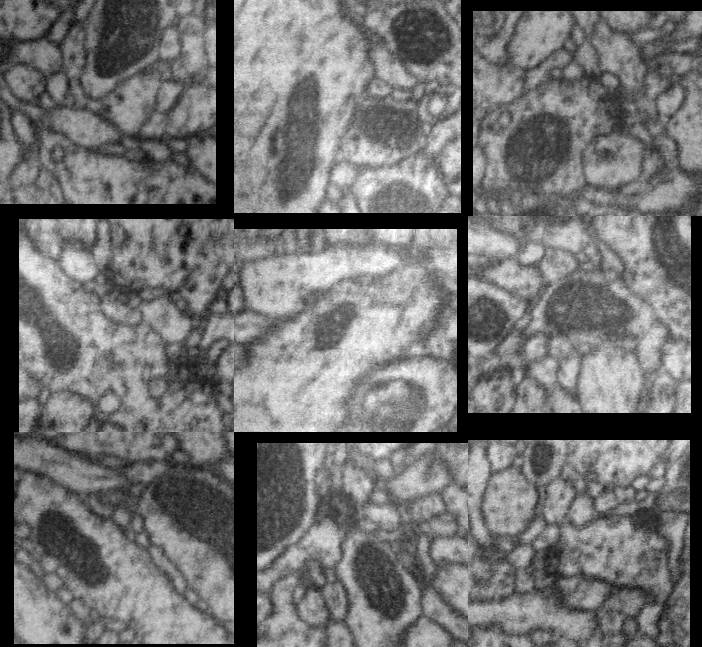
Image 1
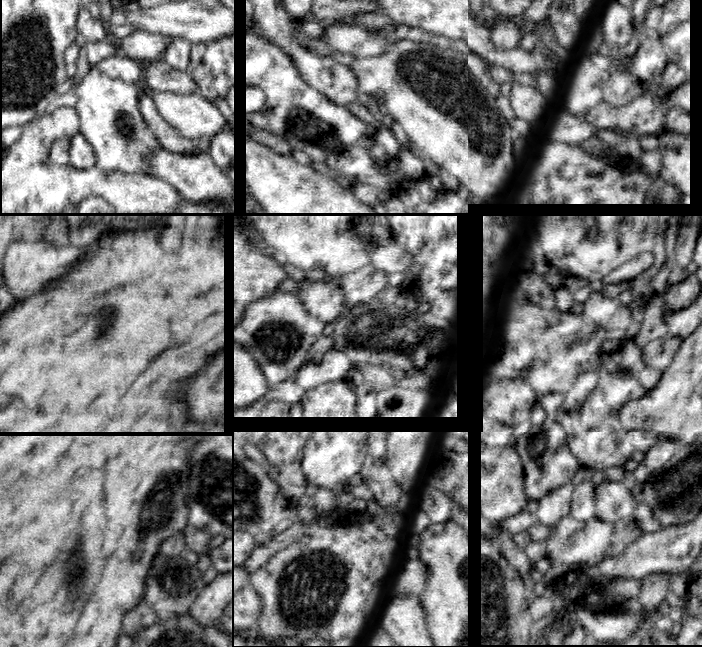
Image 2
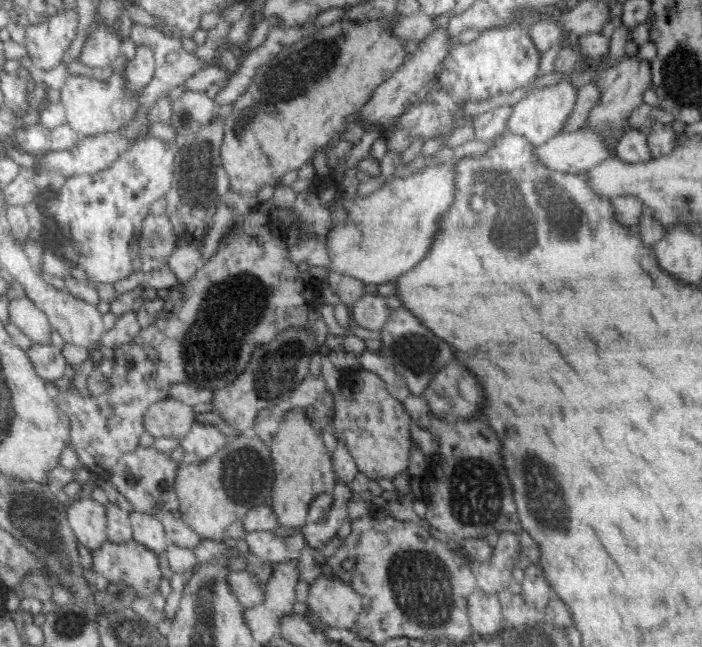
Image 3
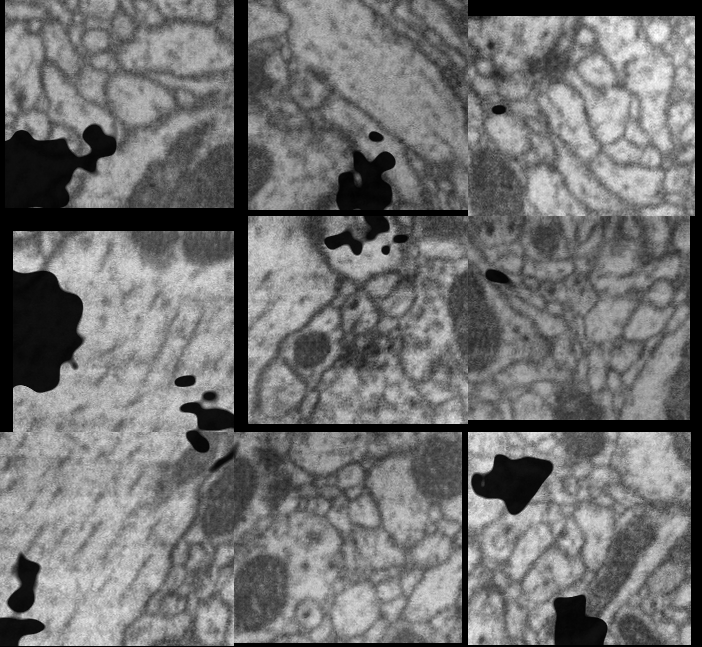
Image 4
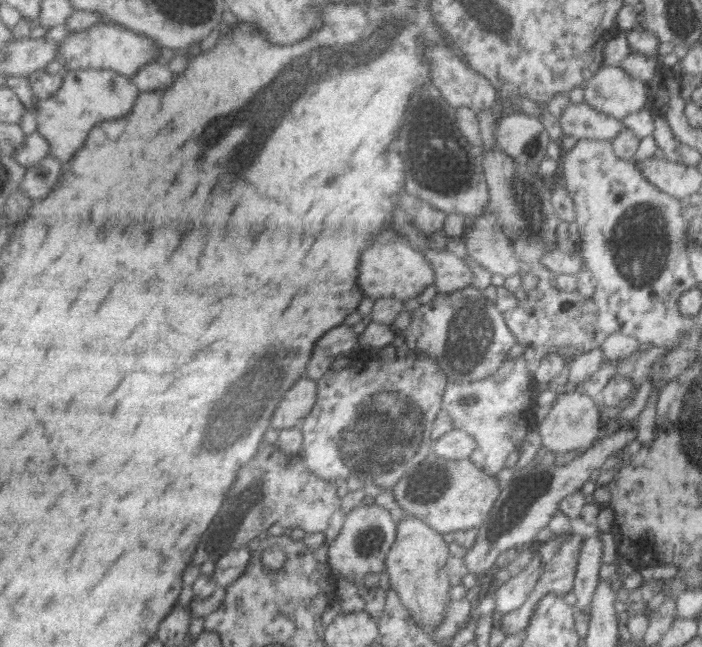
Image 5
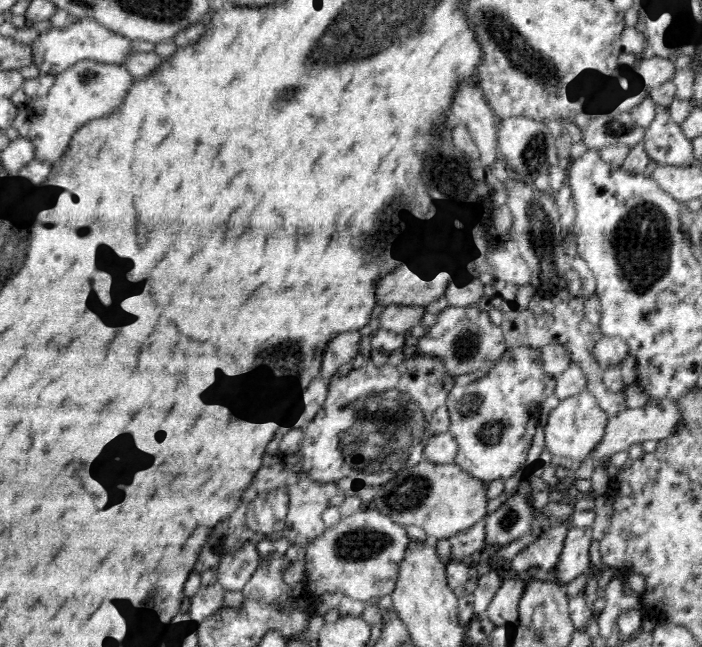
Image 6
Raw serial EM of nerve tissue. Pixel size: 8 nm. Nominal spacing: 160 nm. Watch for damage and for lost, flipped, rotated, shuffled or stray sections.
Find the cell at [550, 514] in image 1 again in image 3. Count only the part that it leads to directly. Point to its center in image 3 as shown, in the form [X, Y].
[145, 529]

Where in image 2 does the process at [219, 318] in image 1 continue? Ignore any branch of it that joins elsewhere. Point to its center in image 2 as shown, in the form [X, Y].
[682, 323]

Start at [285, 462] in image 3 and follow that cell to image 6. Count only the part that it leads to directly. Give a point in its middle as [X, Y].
[421, 596]

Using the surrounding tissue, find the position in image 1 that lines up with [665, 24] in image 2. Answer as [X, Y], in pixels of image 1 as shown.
[211, 33]

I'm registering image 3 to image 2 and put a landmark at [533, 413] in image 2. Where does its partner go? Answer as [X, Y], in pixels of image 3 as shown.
[155, 425]

